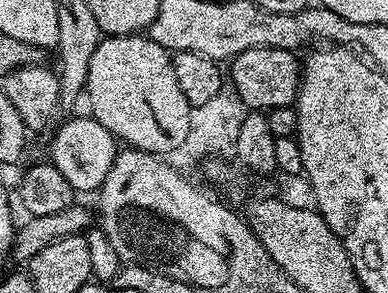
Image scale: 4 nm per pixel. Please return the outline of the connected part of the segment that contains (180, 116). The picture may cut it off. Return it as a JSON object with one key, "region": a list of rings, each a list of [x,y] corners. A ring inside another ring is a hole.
{"region":[[[106,35],[101,45],[91,54],[91,66],[87,74],[85,92],[89,96],[89,108],[93,119],[98,120],[122,145],[137,148],[140,152],[166,154],[180,146],[187,138],[190,125],[190,106],[179,90],[179,81],[175,79],[173,58],[168,48],[159,46],[148,35],[132,36]]]}

